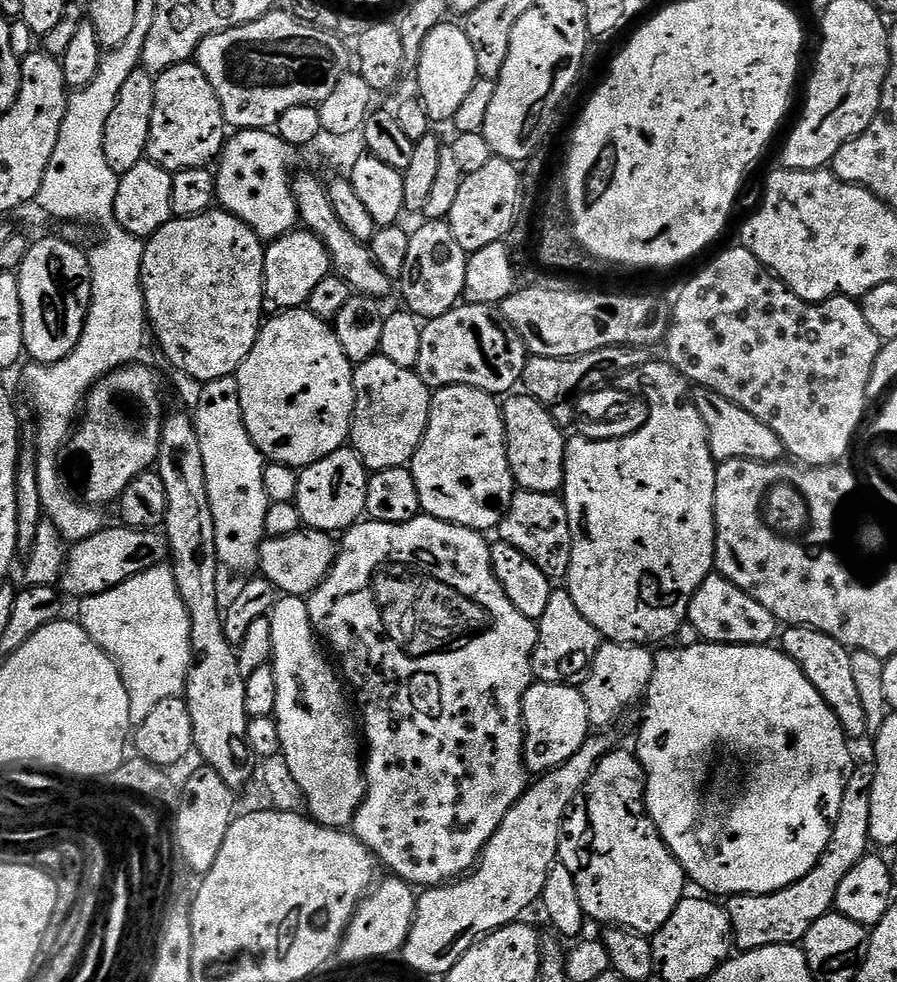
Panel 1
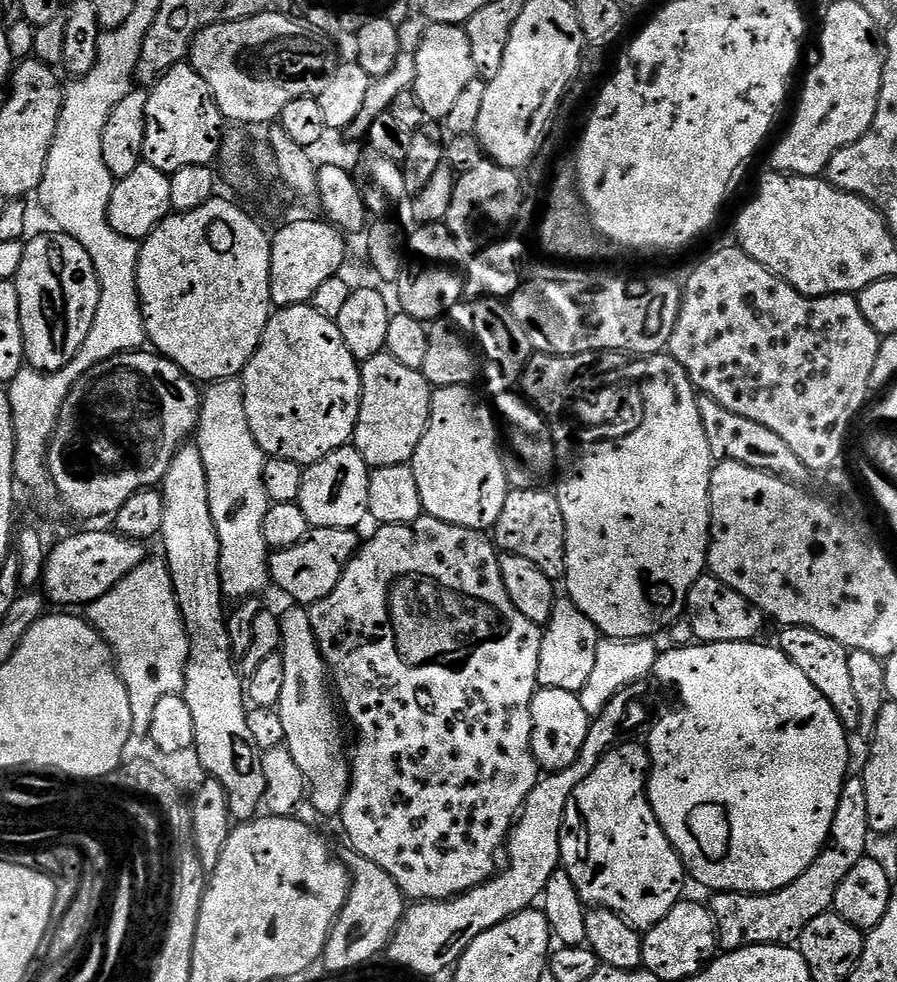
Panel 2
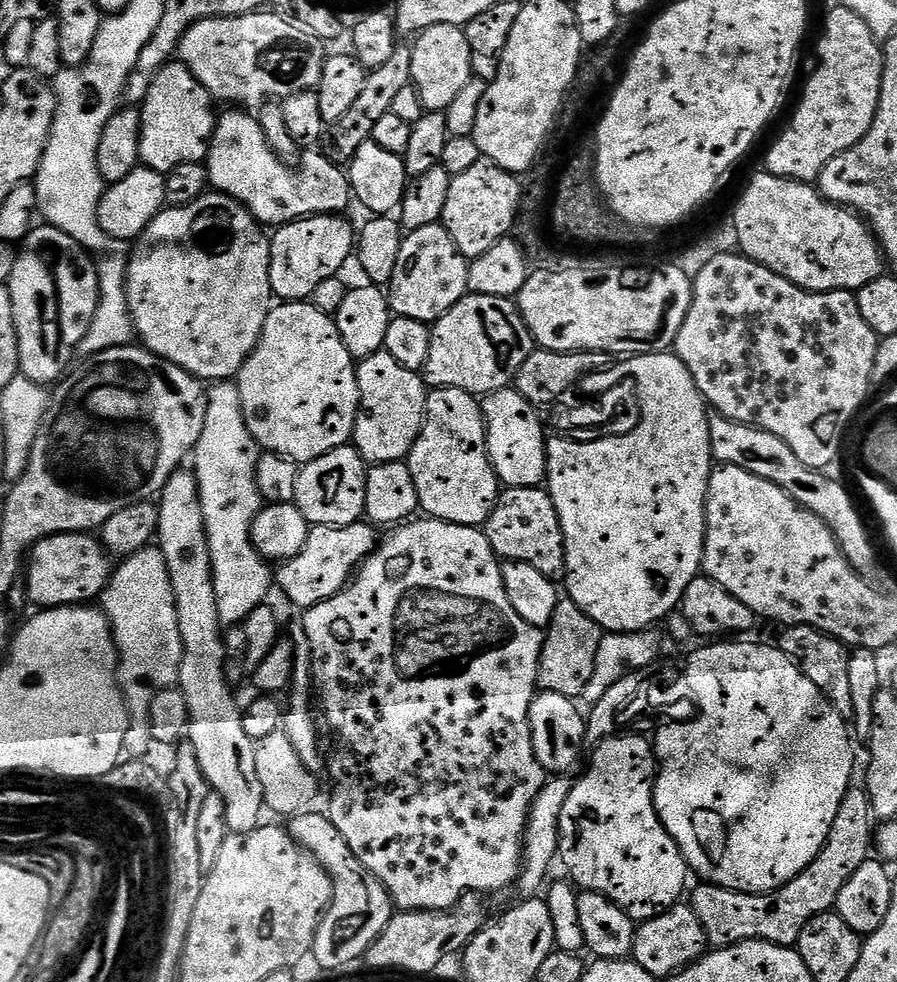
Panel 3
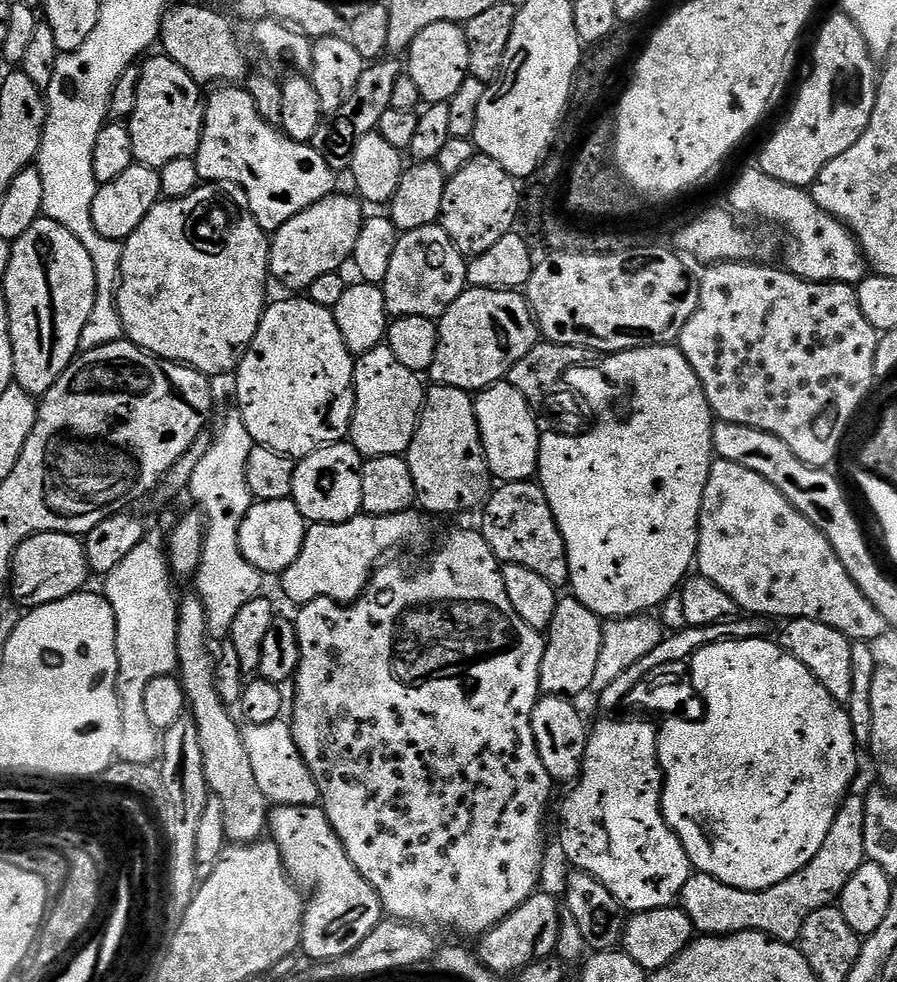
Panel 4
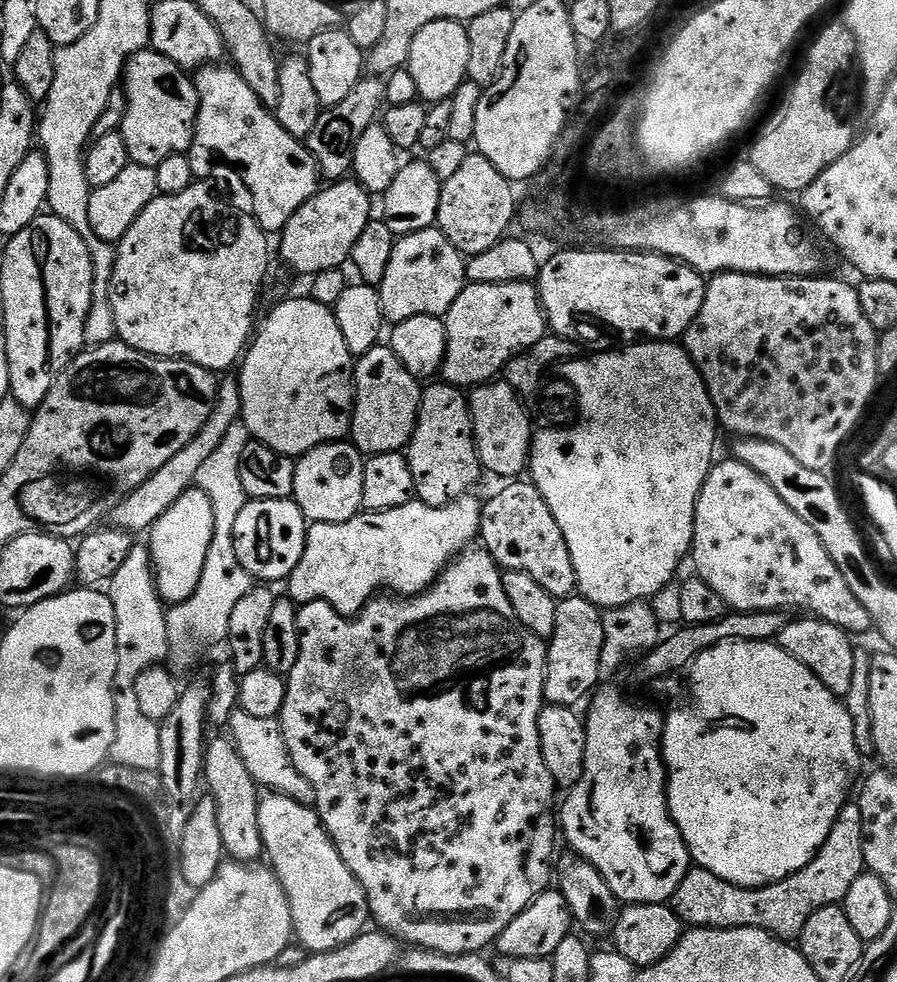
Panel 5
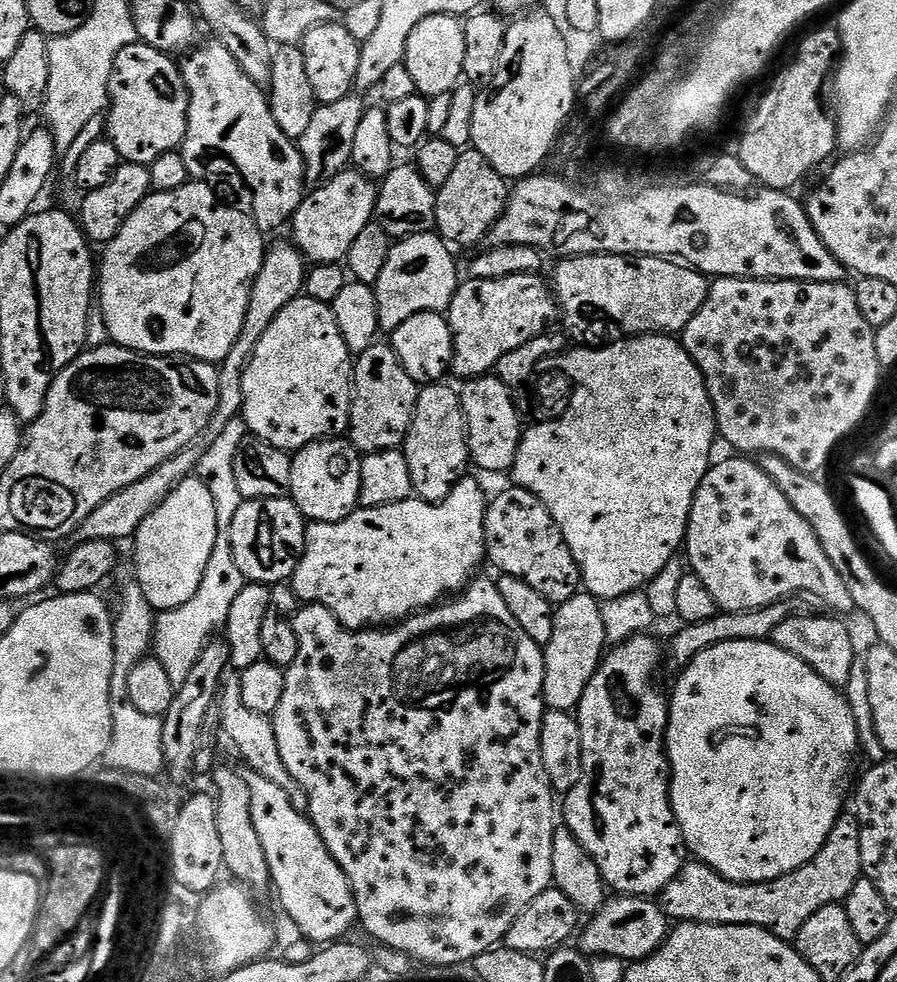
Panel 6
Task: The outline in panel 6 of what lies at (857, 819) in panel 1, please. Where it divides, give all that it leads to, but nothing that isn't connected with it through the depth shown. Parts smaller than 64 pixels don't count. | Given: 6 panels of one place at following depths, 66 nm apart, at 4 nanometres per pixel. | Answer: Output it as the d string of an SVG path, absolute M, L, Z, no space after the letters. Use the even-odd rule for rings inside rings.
M842 814L834 822L834 830L826 838L822 850L798 870L777 880L761 884L739 884L718 875L710 866L688 862L660 892L658 903L672 922L685 924L721 924L722 926L754 926L764 928L780 940L795 941L798 930L822 906L844 901L854 890L854 882L862 879L862 846L860 827L855 815Z

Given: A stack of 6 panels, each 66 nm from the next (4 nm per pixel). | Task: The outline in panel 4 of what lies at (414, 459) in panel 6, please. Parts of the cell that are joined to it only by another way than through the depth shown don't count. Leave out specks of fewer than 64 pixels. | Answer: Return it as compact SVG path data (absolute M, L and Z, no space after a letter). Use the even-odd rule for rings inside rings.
M441 384L429 387L424 393L424 408L406 459L410 478L414 478L416 504L425 513L448 516L451 512L479 509L490 495L490 473L478 430L473 393Z

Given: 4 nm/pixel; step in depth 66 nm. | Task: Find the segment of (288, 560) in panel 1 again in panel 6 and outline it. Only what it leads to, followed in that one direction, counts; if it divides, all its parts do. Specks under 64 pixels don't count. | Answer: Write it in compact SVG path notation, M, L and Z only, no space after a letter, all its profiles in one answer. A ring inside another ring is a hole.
M465 478L459 480L454 486L454 490L450 490L450 494L444 500L439 500L437 504L413 498L402 502L394 502L390 506L357 507L356 511L351 512L345 520L339 520L333 524L309 523L305 534L304 556L298 562L296 572L292 575L290 581L292 589L301 601L326 606L326 610L330 610L330 614L334 614L334 618L338 618L340 625L349 630L376 630L381 626L392 626L401 620L407 620L408 617L416 615L417 612L422 612L425 608L431 608L441 603L445 598L459 593L477 575L476 567L482 562L485 563L486 560L484 550L485 507L486 495L484 496L483 486L476 480Z

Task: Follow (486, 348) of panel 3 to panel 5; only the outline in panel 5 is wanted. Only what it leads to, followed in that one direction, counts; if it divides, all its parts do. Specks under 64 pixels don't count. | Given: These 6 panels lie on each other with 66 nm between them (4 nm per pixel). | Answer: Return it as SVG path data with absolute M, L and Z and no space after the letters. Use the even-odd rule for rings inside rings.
M502 282L501 284L465 283L462 294L454 298L454 306L450 306L447 316L443 317L446 330L446 354L442 365L442 380L445 384L453 384L461 390L471 390L478 384L495 381L503 373L519 352L525 352L534 342L538 342L546 334L544 308L540 304L540 293L535 283Z

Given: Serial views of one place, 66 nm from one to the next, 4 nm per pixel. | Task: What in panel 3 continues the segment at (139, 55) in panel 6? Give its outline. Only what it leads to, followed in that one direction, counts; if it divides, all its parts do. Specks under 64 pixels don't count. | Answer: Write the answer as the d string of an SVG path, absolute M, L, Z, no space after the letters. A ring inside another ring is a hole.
M169 62L158 70L139 105L140 164L165 174L186 162L204 164L218 119L212 95L190 74L185 64Z

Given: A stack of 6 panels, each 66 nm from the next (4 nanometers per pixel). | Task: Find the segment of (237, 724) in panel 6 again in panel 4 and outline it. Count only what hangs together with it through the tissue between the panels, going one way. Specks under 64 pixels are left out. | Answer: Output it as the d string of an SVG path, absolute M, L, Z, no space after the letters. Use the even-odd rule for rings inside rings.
M281 718L274 722L265 722L262 726L244 724L240 729L242 746L246 748L246 758L250 760L250 767L254 778L258 782L258 790L269 802L269 805L298 806L311 808L320 804L318 782L314 782L314 774L306 766L292 734L291 723Z

